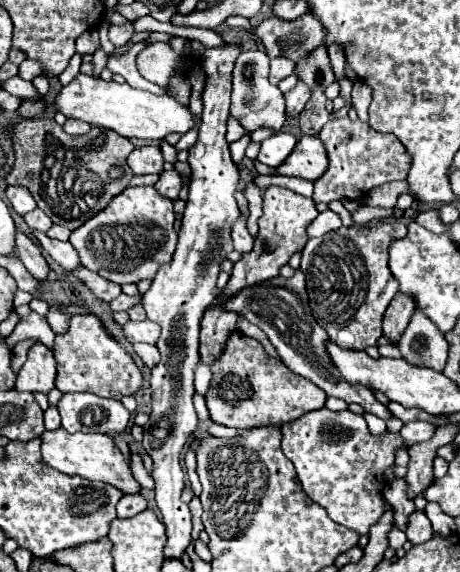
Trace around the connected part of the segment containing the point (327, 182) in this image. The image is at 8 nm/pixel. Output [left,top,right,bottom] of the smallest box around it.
[314,116,410,204]

